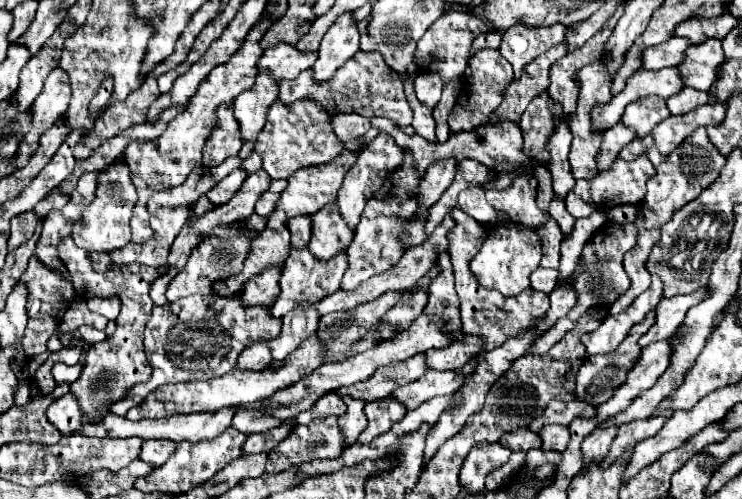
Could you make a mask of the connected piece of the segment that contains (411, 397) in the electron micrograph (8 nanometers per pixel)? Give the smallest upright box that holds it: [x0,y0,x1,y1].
[389,370,461,412]

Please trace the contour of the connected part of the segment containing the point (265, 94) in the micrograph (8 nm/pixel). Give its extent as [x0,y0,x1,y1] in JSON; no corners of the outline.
[233,76,277,160]

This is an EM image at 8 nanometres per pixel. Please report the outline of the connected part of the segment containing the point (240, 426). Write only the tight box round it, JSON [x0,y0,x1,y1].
[231,410,285,434]

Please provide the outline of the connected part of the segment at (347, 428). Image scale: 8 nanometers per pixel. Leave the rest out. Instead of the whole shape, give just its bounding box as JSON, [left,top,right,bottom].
[337,400,365,448]

